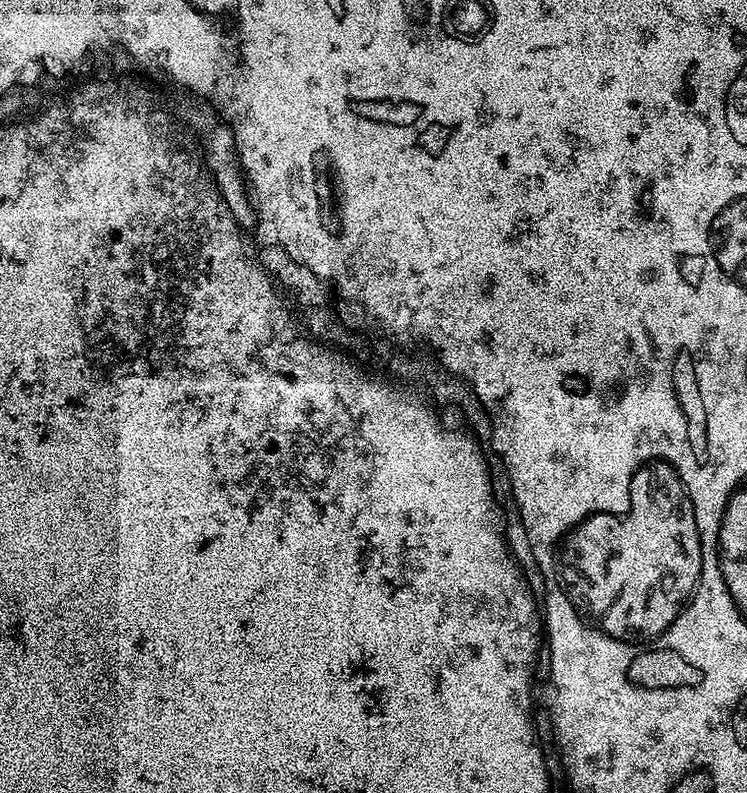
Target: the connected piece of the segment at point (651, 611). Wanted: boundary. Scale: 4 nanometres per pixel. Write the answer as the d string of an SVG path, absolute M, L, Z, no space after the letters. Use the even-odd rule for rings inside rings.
M656 462L645 464L634 474L627 512L595 512L593 516L587 516L564 537L558 552L558 572L569 597L585 613L589 612L587 615L595 621L601 632L616 640L633 642L651 642L675 622L676 615L682 611L696 590L701 566L702 546L698 522L694 518L688 489L679 476L673 474L671 464ZM660 472L668 477L665 478L664 489L660 492L660 504L656 504Z

